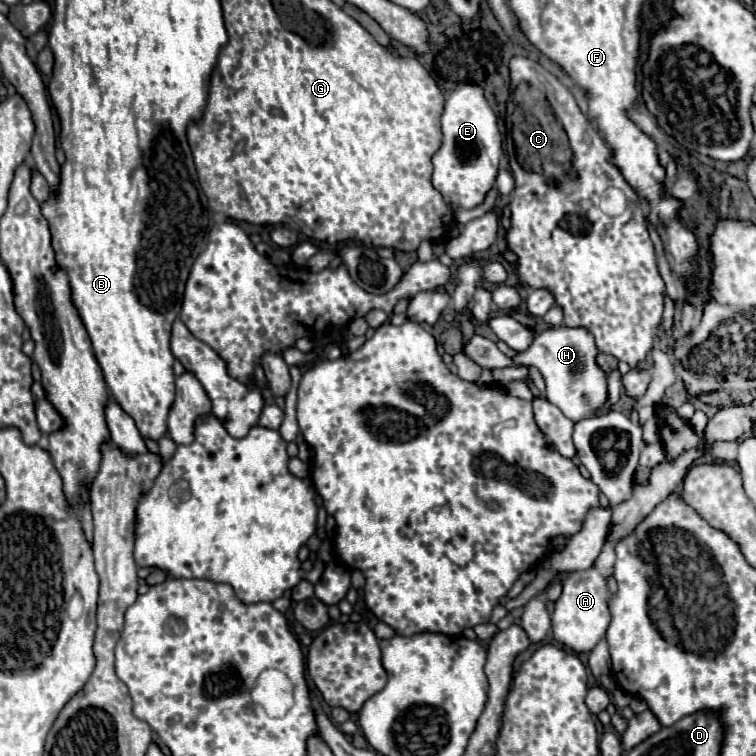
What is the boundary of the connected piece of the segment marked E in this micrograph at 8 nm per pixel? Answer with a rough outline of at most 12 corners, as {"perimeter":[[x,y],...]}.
{"perimeter":[[475,83],[445,96],[432,185],[474,209],[494,189],[498,119]]}

